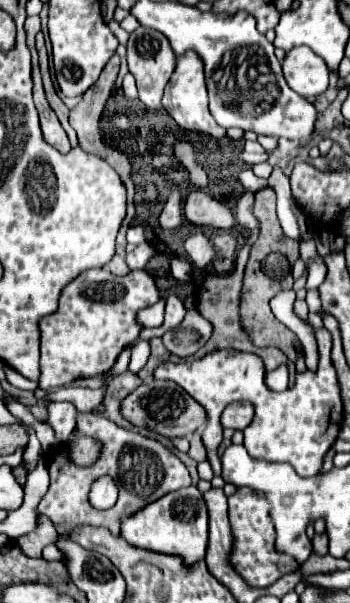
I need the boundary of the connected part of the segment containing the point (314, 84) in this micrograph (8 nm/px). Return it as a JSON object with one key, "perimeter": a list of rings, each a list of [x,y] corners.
{"perimeter":[[[304,46],[292,48],[286,54],[282,68],[288,86],[304,98],[316,98],[328,88],[328,66]]]}

